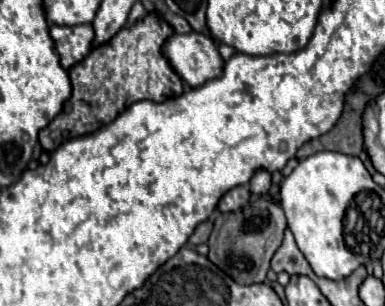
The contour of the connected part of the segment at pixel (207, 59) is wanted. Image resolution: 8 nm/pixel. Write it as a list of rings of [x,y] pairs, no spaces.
[[[172,33],[164,41],[162,53],[168,59],[170,67],[190,87],[200,87],[204,81],[214,79],[222,73],[224,61],[216,49],[216,43],[204,33]]]

